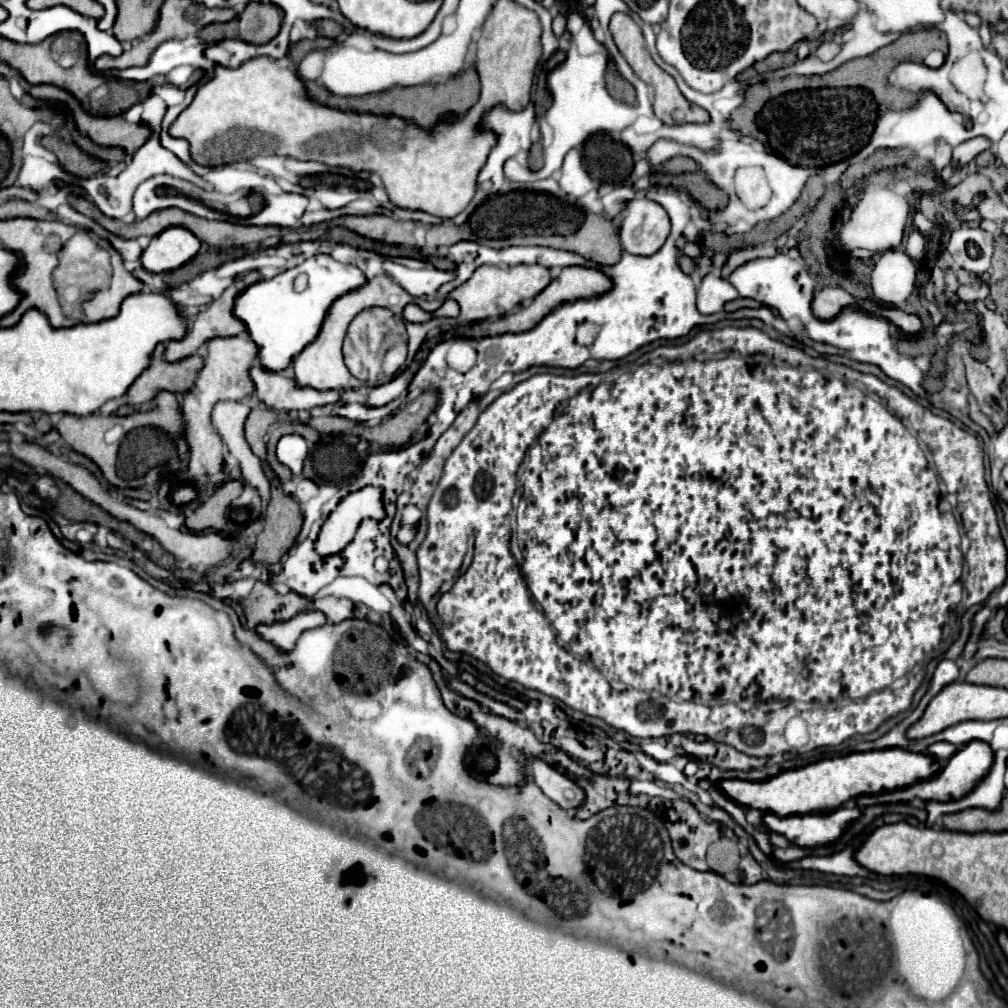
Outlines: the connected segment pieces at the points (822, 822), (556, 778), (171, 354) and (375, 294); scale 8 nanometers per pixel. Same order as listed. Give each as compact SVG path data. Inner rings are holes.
M841 806L832 812L814 812L814 814L796 814L796 816L776 816L764 814L762 822L768 830L786 836L792 844L810 848L818 844L834 842L846 824L860 816L858 808Z
M532 760L530 774L532 780L538 784L538 788L560 808L570 812L572 808L578 808L584 802L584 790L574 780L568 780L568 776L552 768L550 764L542 760Z
M246 272L242 278L236 278L236 280L222 292L220 298L216 298L204 312L198 314L198 318L194 320L194 324L190 326L190 330L186 332L184 338L180 338L180 340L176 340L176 342L168 342L166 352L164 352L164 360L168 360L168 362L178 362L178 360L182 360L182 358L192 356L202 344L206 344L206 342L212 340L212 338L218 338L218 336L236 336L236 334L244 332L246 326L232 314L234 298L236 298L242 290L246 290L248 284L254 284L254 282L258 282L258 280L260 280L260 272Z
M380 274L380 276L374 276L372 280L366 280L364 286L352 290L352 292L346 292L344 296L336 298L324 318L324 324L316 336L314 342L310 342L294 360L292 360L292 368L294 368L294 380L300 388L304 386L310 386L310 388L316 388L316 390L348 390L348 388L360 388L362 382L356 380L344 360L342 360L342 340L346 336L346 330L348 330L348 324L354 320L356 314L360 314L362 310L366 308L372 308L372 306L382 306L382 308L388 308L392 310L394 314L402 314L402 308L408 304L408 302L414 302L416 298L410 296L400 284L396 284L390 276L386 274Z

